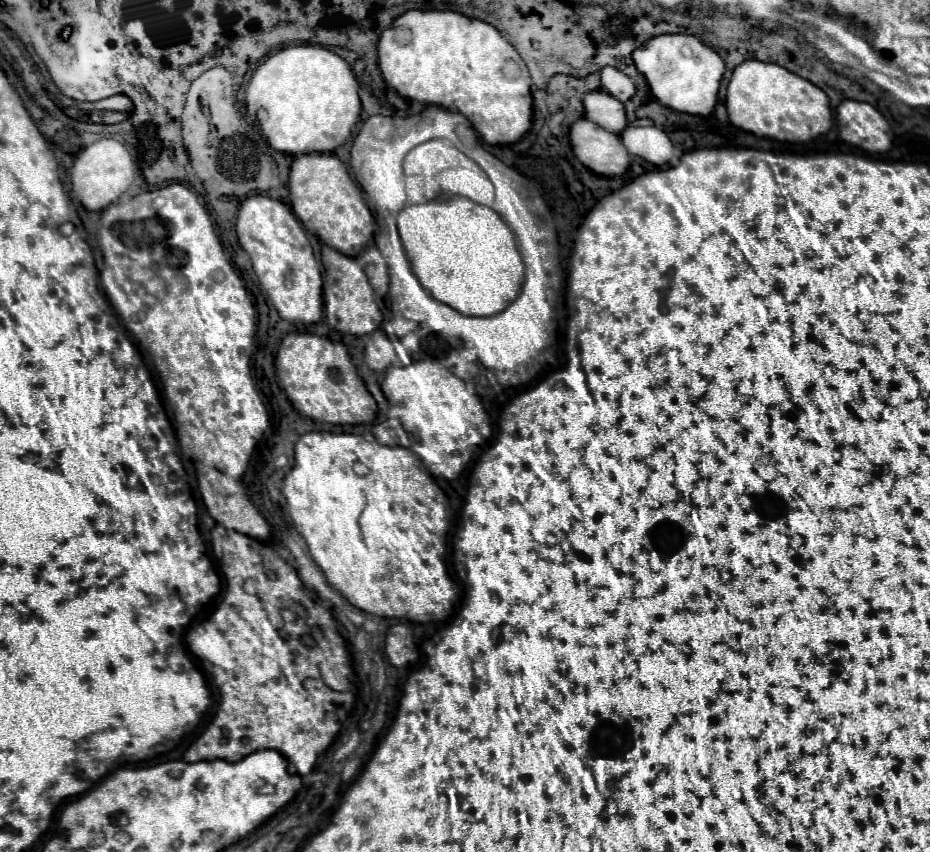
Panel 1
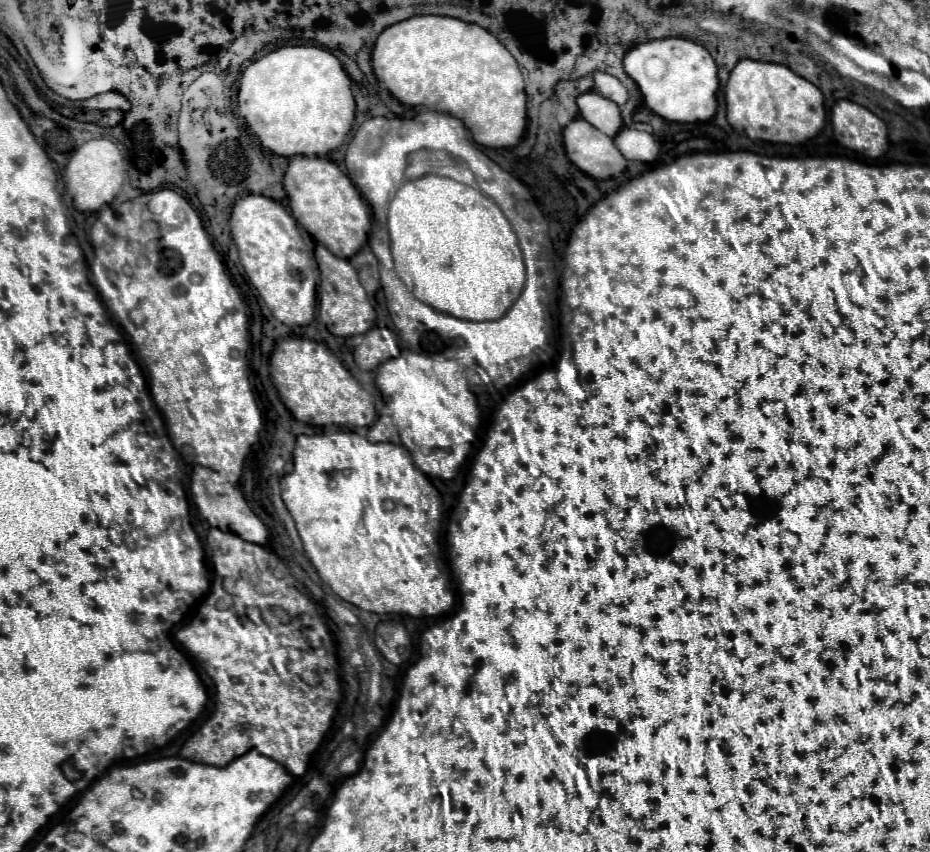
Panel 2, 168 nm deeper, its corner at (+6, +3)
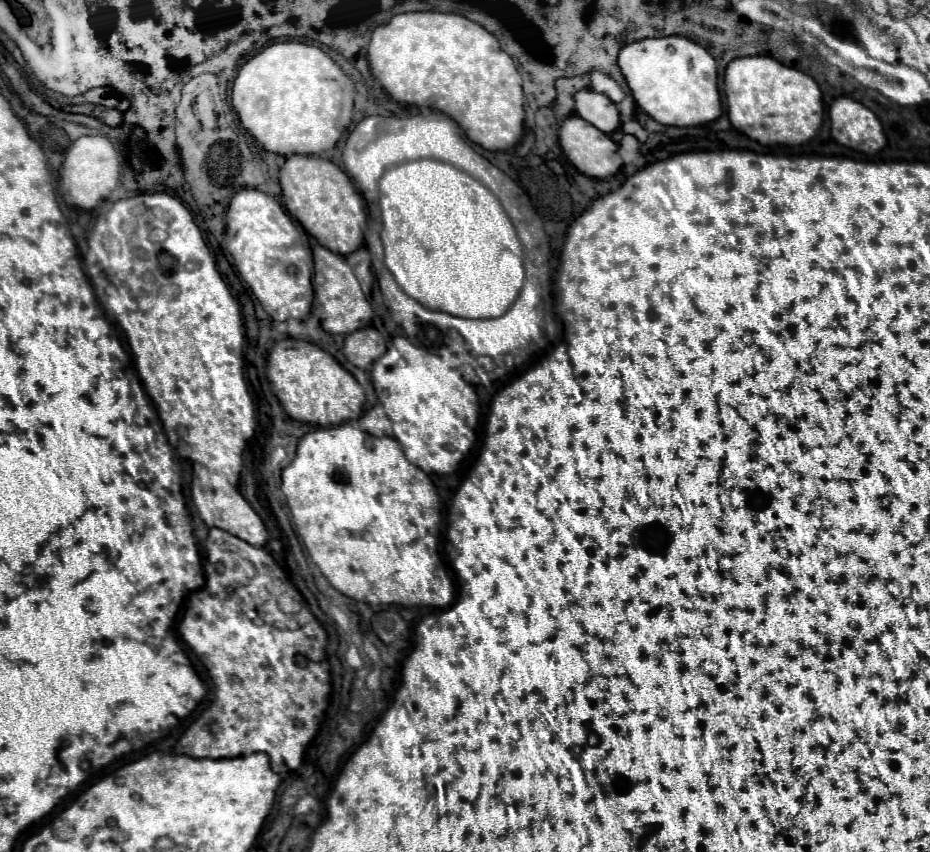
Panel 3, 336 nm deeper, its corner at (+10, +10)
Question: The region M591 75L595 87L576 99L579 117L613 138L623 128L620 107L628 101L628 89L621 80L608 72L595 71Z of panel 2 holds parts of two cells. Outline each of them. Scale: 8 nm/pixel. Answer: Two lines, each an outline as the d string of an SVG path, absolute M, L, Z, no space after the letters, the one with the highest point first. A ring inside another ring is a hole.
M595 71L591 74L595 82L595 91L602 94L602 96L613 100L618 107L623 107L628 101L628 89L621 80L608 72Z
M594 88L589 92L580 94L576 103L579 108L579 117L610 138L616 136L623 128L623 120L620 116L621 108L613 100L599 94Z

